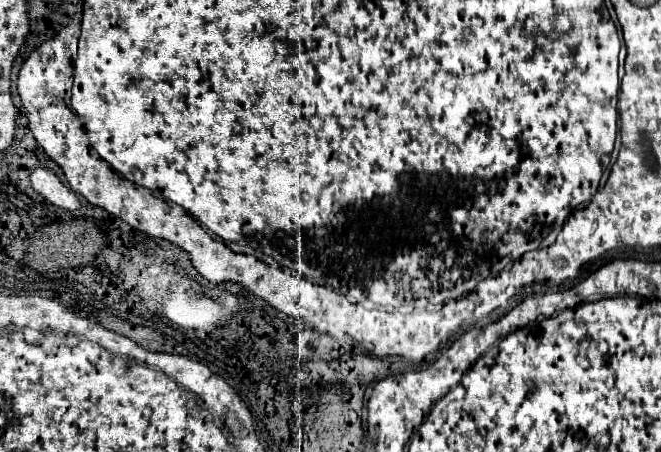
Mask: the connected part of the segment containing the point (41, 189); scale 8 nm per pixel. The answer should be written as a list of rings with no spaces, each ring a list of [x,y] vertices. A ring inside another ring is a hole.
[[[33,169],[31,171],[31,185],[37,193],[41,193],[47,201],[51,201],[57,207],[63,207],[67,211],[75,211],[81,207],[81,201],[77,193],[67,189],[55,173],[49,169]]]

